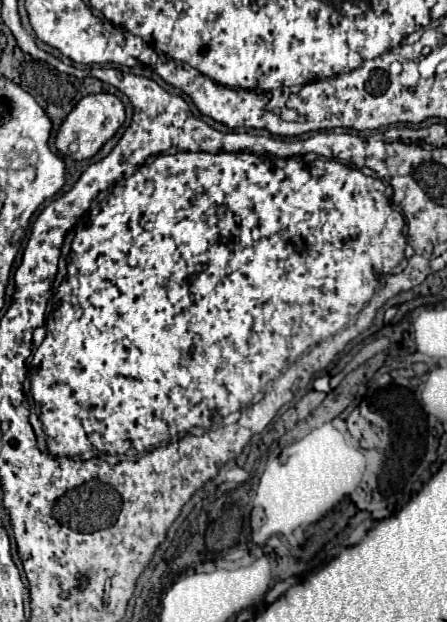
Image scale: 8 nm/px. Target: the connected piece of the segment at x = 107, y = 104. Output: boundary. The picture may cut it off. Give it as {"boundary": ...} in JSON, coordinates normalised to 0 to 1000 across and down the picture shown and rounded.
{"boundary":[[[237,148],[201,151],[201,154],[183,158],[170,167],[170,174],[139,196],[134,212],[125,219],[125,238],[143,251],[157,251],[166,257],[206,254],[264,212],[264,206],[277,199],[277,193],[282,193],[282,180],[277,180],[277,167],[268,164],[268,158],[260,158],[255,151],[237,151]]]}

